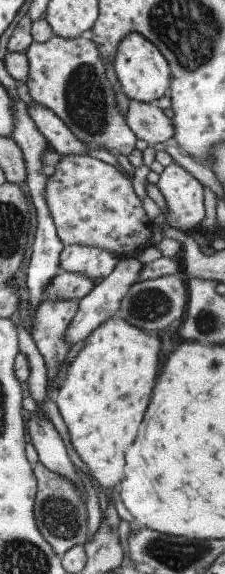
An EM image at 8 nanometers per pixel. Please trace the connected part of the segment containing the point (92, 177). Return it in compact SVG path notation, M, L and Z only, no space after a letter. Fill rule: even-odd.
M60 156L55 164L53 176L47 177L43 190L44 202L50 212L55 234L63 246L86 246L107 250L113 256L123 259L134 259L147 247L154 244L151 241L152 223L142 202L131 188L131 182L115 168L99 159L90 156Z

